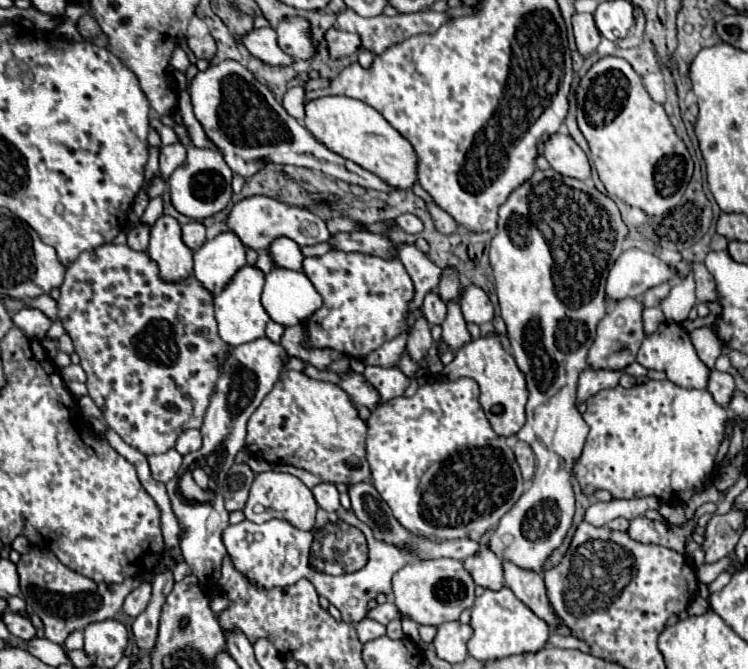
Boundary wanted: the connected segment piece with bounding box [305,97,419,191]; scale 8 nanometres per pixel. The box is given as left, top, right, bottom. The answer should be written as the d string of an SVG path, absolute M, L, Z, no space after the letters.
M319 97L305 105L305 113L305 127L337 155L361 165L395 189L411 191L417 183L419 157L413 145L373 107L349 97Z

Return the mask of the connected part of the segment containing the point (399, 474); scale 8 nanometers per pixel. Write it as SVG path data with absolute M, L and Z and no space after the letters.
M437 377L433 379L431 383L425 383L425 385L419 385L419 389L415 391L413 397L395 397L391 401L387 401L385 405L377 407L369 421L367 421L367 463L369 463L369 469L371 469L371 479L373 479L373 485L375 489L379 491L379 495L383 497L383 501L389 505L393 517L409 531L413 533L415 537L425 537L433 543L443 543L443 541L451 541L451 539L473 539L473 541L479 541L483 537L483 533L487 531L493 531L499 523L499 519L519 501L519 497L523 495L523 479L521 479L521 471L519 471L519 465L515 461L515 455L513 455L513 449L507 445L507 439L505 437L499 437L491 427L489 427L489 421L485 419L485 413L483 413L483 407L479 405L479 387L473 379L467 379L467 377L461 377L457 381L451 381L451 379L443 379L443 377Z

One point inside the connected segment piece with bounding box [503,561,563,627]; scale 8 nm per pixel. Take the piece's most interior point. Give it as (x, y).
(529, 588)

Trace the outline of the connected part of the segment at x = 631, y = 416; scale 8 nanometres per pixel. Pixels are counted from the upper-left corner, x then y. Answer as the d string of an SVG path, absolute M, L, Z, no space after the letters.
M663 379L635 385L631 389L617 385L615 389L599 391L593 399L589 399L583 419L591 431L587 435L585 449L575 463L575 479L585 495L591 497L595 489L607 489L615 499L653 495L663 503L683 505L693 493L709 485L715 453L725 439L725 421L729 419L729 413L717 405L707 391L683 389Z

